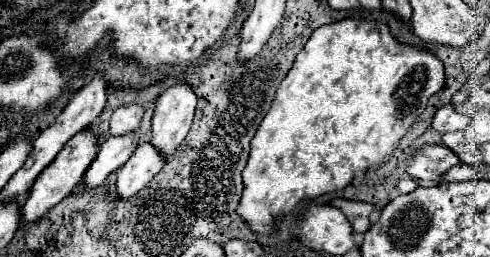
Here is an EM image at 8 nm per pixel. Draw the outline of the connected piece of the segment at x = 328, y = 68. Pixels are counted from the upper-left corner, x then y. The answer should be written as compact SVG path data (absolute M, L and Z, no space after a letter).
M347 18L317 28L279 84L273 104L251 142L237 214L255 234L273 234L277 232L277 218L327 192L343 190L353 182L355 172L367 172L389 162L399 140L427 108L431 94L443 88L443 80L443 64L433 54L395 42L383 22Z

